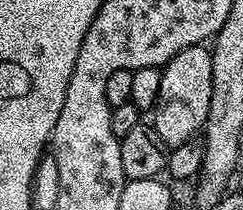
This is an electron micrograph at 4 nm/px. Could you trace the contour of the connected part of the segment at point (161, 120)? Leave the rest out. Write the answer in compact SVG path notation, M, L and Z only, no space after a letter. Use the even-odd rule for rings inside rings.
M194 44L181 50L169 63L161 69L161 90L157 90L157 102L153 109L153 127L167 144L168 149L181 146L181 142L189 142L200 135L201 129L206 125L209 114L209 98L213 98L213 62L211 61L211 48L203 44Z

